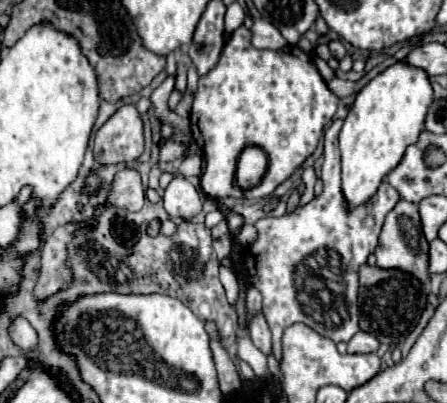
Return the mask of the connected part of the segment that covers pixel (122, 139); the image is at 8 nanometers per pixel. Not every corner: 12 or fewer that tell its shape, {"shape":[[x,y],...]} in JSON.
{"shape":[[136,104],[120,106],[96,132],[102,164],[130,162],[144,152]]}

